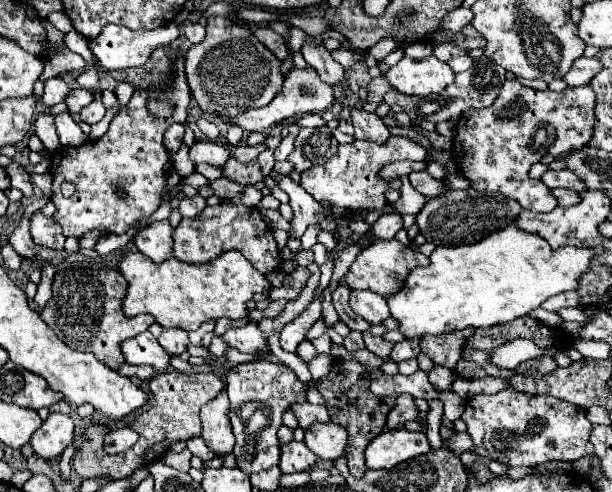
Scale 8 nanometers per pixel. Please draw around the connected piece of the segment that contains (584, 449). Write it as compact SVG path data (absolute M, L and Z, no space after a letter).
M512 388L500 390L498 394L476 394L466 402L462 420L466 422L468 434L474 440L474 452L504 462L506 466L538 466L552 460L574 462L578 458L594 456L594 446L590 446L590 430L594 426L586 418L584 410L548 394L526 394Z

